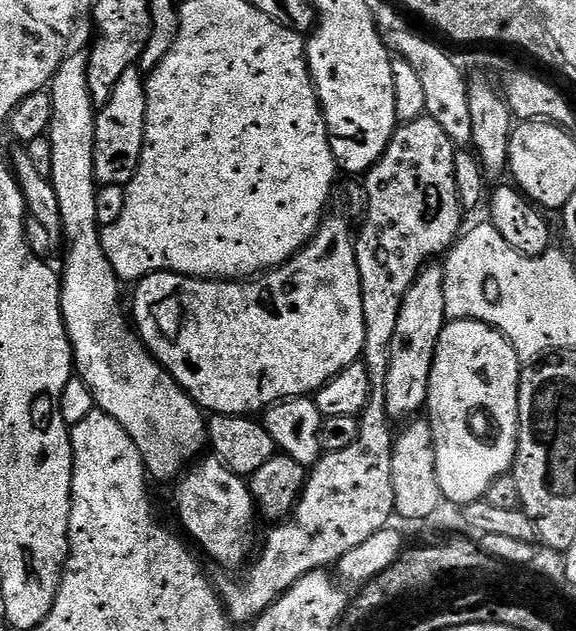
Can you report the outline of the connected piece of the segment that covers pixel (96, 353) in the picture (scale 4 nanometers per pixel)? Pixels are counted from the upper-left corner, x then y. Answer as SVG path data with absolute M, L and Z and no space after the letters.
M70 54L56 71L56 76L50 85L52 122L46 133L54 150L50 179L54 186L54 194L58 194L58 206L62 210L62 236L63 239L68 239L68 253L64 256L64 272L62 268L60 276L60 309L68 331L68 341L72 343L75 375L89 387L90 394L95 400L95 407L99 411L110 414L110 418L114 418L114 422L118 422L118 426L122 426L122 430L126 430L126 434L134 438L134 446L138 446L144 459L144 466L153 481L172 479L175 481L185 471L186 465L195 461L201 455L199 452L208 444L206 416L200 405L177 384L175 378L160 365L160 361L144 347L143 340L130 327L129 321L127 319L124 321L116 313L120 308L122 281L110 266L100 241L102 229L96 209L98 185L94 174L94 134L98 108L91 98L87 68L87 55Z

